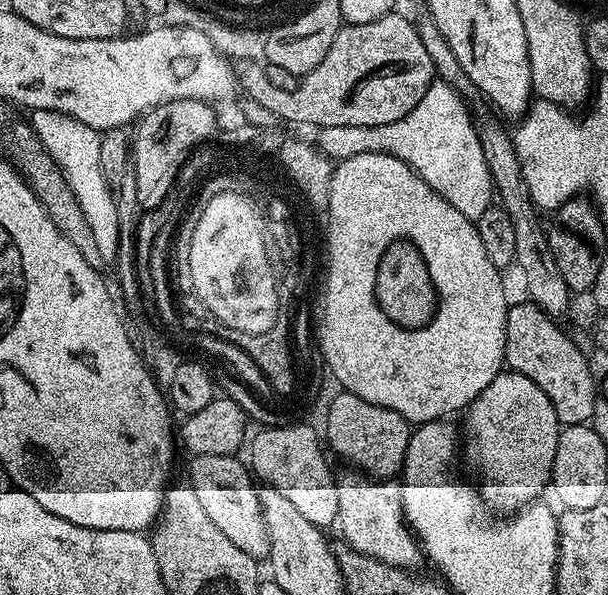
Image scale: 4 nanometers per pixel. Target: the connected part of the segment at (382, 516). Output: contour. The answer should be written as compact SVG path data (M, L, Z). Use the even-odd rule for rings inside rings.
M348 472L337 479L338 488L338 516L335 520L336 529L338 528L345 545L351 547L366 556L376 558L392 567L402 568L403 570L418 570L421 564L425 563L423 550L420 543L413 534L408 522L404 519L404 505L402 504L401 488L394 480L373 480L367 475L359 472Z

